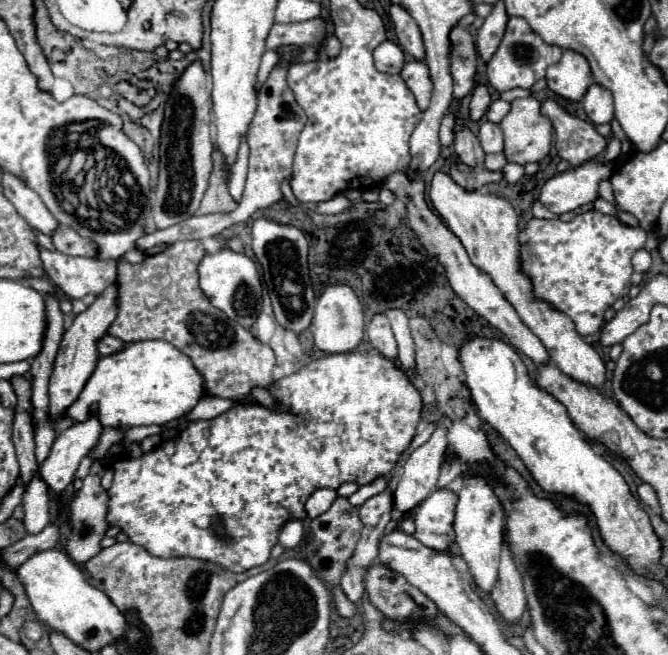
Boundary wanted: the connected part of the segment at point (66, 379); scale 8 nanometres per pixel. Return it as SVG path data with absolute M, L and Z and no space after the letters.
M118 284L108 286L104 292L100 292L96 296L96 300L80 314L76 314L72 326L64 332L64 338L60 342L60 350L56 354L56 364L52 368L52 376L50 376L50 384L48 384L48 396L50 396L50 416L52 418L62 418L64 410L78 398L78 394L82 392L86 380L90 378L90 374L96 368L96 360L98 360L98 350L96 350L96 342L108 332L110 324L116 320L116 312L118 312Z

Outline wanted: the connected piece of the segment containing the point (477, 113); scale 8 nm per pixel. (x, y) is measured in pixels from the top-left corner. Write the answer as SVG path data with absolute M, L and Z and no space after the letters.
M484 84L474 86L474 90L472 90L472 100L470 100L470 120L472 120L472 122L478 122L478 120L486 114L490 102L492 102L492 100L490 100L488 88L486 88Z

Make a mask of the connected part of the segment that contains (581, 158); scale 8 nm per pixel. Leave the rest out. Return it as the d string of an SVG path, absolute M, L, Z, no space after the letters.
M554 100L542 102L542 114L552 120L556 136L554 146L558 156L568 160L570 166L594 160L606 148L606 138L596 132L592 122L566 114Z

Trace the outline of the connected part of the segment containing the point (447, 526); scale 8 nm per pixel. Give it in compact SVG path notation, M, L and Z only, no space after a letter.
M438 488L416 510L414 536L434 550L448 550L454 542L454 508L456 494L450 488Z

